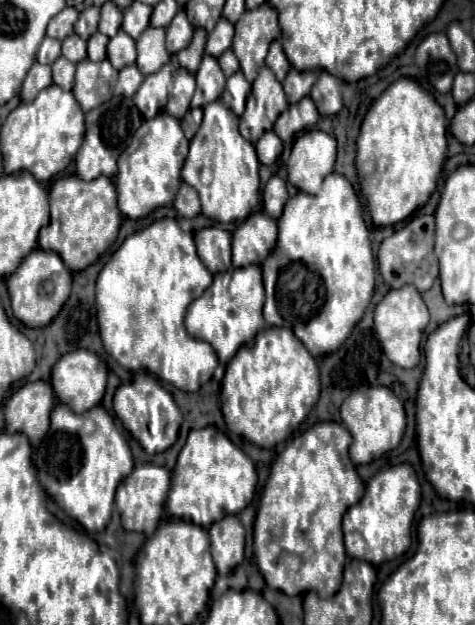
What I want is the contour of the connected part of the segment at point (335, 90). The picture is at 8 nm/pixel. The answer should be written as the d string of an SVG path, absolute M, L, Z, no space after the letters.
M320 72L316 84L310 92L320 116L334 116L342 108L340 80L328 72Z

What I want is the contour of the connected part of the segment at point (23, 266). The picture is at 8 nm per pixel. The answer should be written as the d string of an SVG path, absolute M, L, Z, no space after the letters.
M36 248L20 262L16 272L10 274L6 282L8 282L14 316L30 328L40 328L50 324L52 318L60 312L64 302L68 300L72 276L70 276L70 270L66 270L60 256L56 256L54 252Z

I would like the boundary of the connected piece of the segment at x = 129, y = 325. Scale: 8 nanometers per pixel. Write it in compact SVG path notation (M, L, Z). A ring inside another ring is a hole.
M156 220L128 236L96 280L98 328L106 352L130 372L144 370L180 390L196 392L212 376L218 360L208 344L188 336L184 312L208 284L212 272L200 262L192 234L180 230L176 220Z

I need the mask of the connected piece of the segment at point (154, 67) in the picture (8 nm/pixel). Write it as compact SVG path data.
M148 26L136 40L136 66L144 76L158 72L164 64L170 62L170 54L164 48L164 28Z

